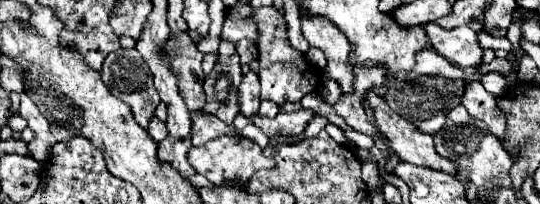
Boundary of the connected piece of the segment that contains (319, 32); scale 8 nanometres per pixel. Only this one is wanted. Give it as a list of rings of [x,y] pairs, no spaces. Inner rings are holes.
[[[302,16],[302,34],[304,38],[320,48],[328,64],[324,68],[324,76],[332,78],[340,84],[344,94],[354,94],[354,68],[348,62],[350,56],[350,44],[346,44],[346,36],[338,32],[332,24],[326,24],[326,20],[306,20]]]

